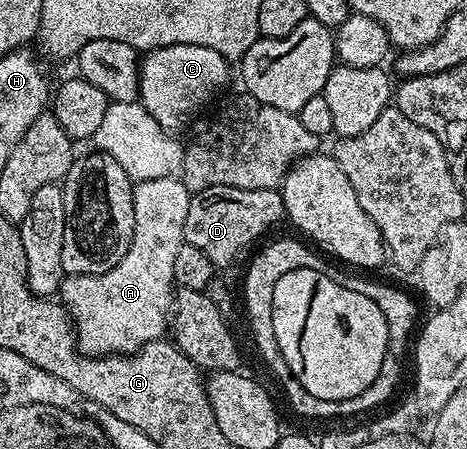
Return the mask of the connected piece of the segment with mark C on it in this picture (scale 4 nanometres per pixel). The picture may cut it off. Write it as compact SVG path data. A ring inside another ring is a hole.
M162 46L143 53L139 61L140 95L139 103L151 114L159 124L166 129L176 130L179 124L184 124L195 112L200 112L228 84L228 68L230 62L218 50L210 50L210 46Z

